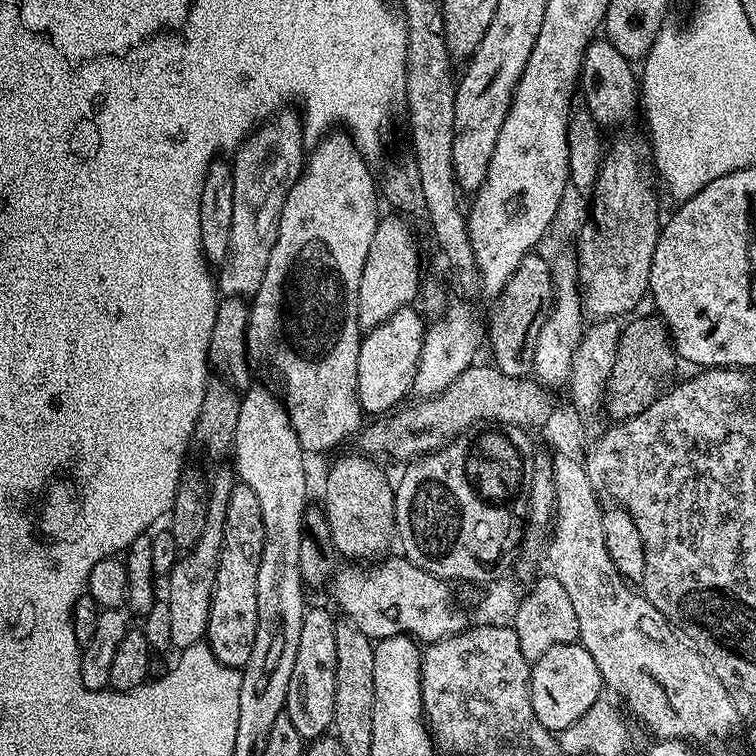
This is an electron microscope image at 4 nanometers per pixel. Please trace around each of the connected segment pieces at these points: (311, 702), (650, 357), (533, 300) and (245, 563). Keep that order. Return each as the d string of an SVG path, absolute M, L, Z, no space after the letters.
M309 607L302 618L302 634L298 638L298 658L294 658L294 674L290 674L290 690L286 715L294 722L294 730L305 742L317 740L332 728L334 718L334 674L338 670L336 651L337 621L324 608Z
M658 314L639 316L629 319L621 327L618 338L618 350L614 358L614 370L610 370L608 385L604 388L603 411L608 411L612 418L637 416L646 410L661 395L660 384L672 376L678 365L678 355L672 334L667 324Z
M533 250L522 258L518 270L506 282L506 286L495 297L492 308L492 317L486 326L486 342L492 346L495 367L502 374L519 378L529 375L530 356L523 352L524 343L529 343L534 329L540 323L542 317L552 307L552 265L549 257L539 256L539 251Z
M233 483L224 523L224 541L216 571L216 588L208 619L208 649L226 666L242 670L254 646L254 630L258 630L258 562L262 558L264 527L258 494L250 486Z

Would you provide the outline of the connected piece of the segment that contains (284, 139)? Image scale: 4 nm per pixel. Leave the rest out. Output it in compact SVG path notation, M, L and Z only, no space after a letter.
M281 110L263 121L235 149L231 157L234 178L234 222L230 222L230 250L222 261L220 288L224 296L251 298L256 295L266 266L270 263L270 250L278 238L282 206L286 194L298 182L306 163L306 137L303 119L295 111Z

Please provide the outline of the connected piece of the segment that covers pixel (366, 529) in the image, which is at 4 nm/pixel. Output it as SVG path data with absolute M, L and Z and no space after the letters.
M364 454L355 455L338 457L324 480L326 531L333 549L341 557L349 556L352 562L372 562L383 557L389 551L388 543L391 540L393 543L396 490L393 481L388 481L387 474L375 464L375 459Z

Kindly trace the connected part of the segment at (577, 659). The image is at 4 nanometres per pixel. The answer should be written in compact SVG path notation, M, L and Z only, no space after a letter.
M579 642L550 646L542 658L534 661L531 670L534 714L538 714L538 722L542 722L542 726L546 726L553 734L558 734L570 726L570 722L582 718L582 714L586 714L586 710L590 710L590 706L601 699L600 671L594 658L590 658L588 651Z

